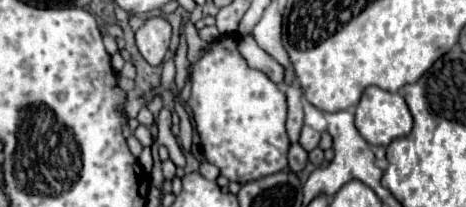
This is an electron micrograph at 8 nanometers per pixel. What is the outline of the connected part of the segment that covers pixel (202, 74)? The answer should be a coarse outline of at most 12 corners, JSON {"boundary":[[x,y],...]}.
{"boundary":[[223,37],[193,67],[201,147],[243,185],[287,169],[285,93]]}

